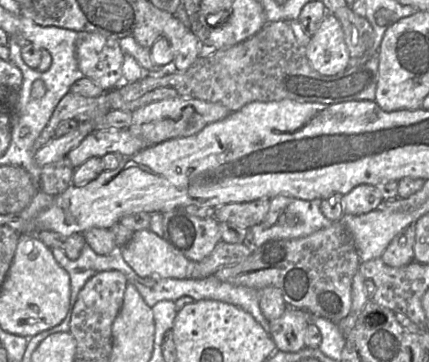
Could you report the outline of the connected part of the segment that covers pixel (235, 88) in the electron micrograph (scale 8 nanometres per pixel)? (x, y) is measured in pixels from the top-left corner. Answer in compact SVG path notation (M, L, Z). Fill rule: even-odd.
M278 20L269 22L265 27L250 39L232 47L217 50L211 55L200 56L185 71L178 72L169 67L159 73L145 73L138 81L123 83L121 86L102 93L98 97L87 98L68 92L56 106L49 123L43 129L34 143L34 149L39 150L55 137L58 124L63 120L74 119L78 122L91 120L103 116L113 110L134 111L155 101L184 97L197 98L204 101L219 103L235 112L252 102L270 102L291 99L299 102L313 102L322 104L337 104L347 101L375 100L378 83L379 50L378 53L362 64L348 66L343 72L333 76L322 75L310 64L306 55L306 46L301 45L288 21Z

